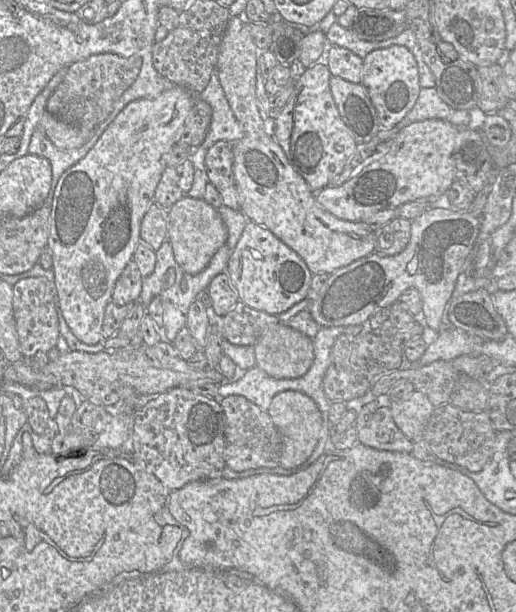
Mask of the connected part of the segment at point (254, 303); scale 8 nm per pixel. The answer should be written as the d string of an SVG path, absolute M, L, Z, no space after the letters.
M248 221L225 271L239 301L270 315L280 315L307 296L313 274L305 261L266 227Z

